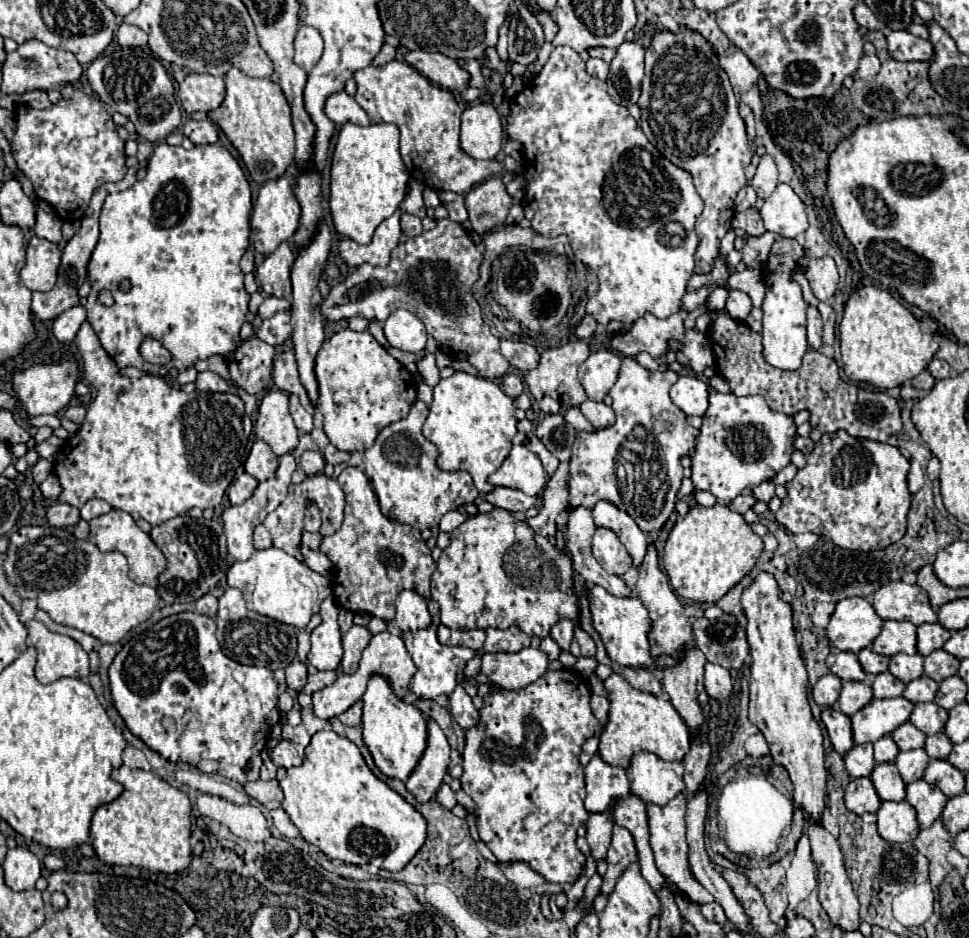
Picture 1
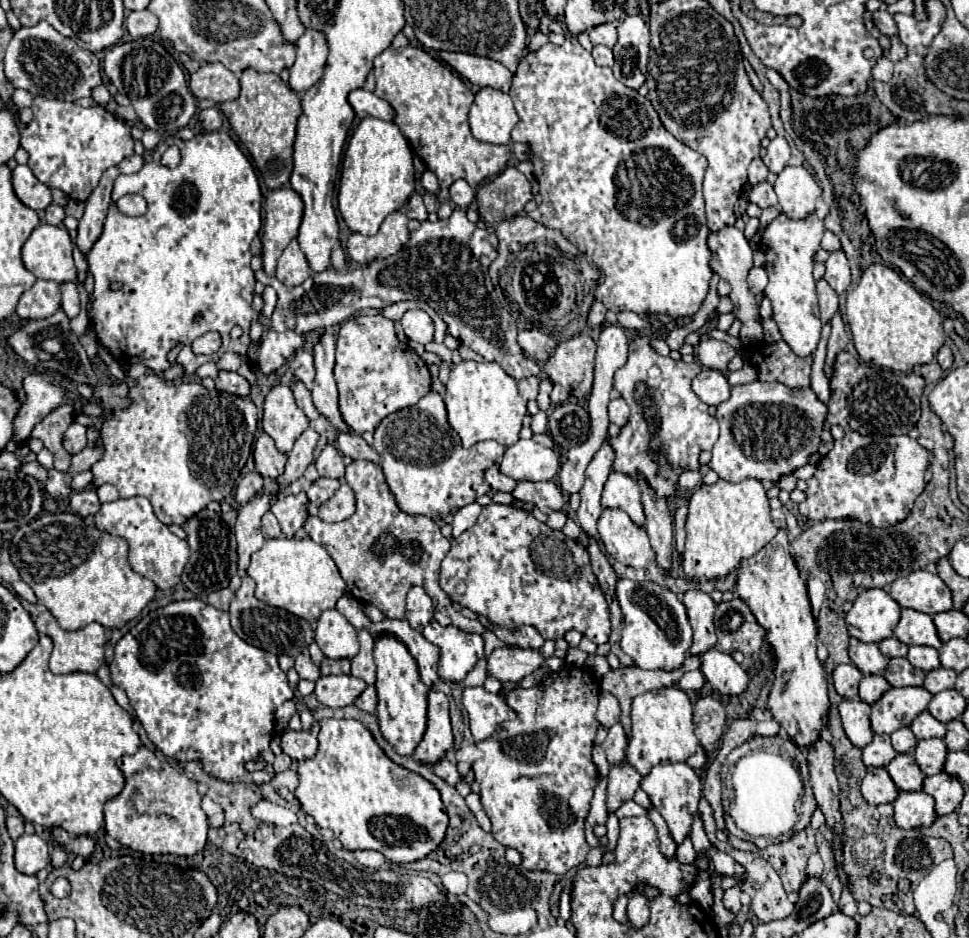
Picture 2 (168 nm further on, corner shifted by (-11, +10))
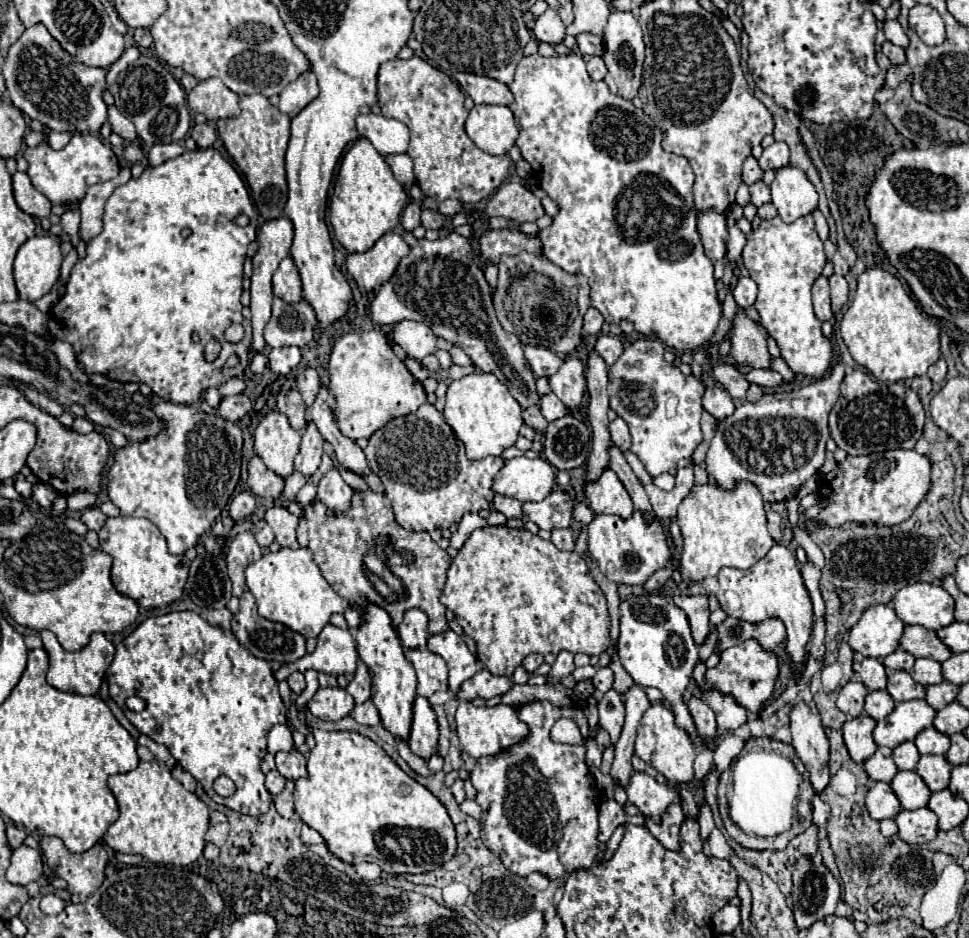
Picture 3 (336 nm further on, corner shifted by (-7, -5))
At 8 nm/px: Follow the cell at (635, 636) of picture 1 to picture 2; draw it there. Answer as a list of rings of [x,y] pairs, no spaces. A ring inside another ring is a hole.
[[[619,579],[615,597],[621,607],[621,649],[635,659],[639,669],[677,669],[691,645],[691,625],[677,595],[653,581]]]

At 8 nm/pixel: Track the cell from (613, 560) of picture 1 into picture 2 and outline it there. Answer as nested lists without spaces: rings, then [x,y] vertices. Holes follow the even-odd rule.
[[[605,509],[599,519],[599,535],[607,553],[629,567],[645,567],[655,559],[645,527],[637,527],[621,509]]]

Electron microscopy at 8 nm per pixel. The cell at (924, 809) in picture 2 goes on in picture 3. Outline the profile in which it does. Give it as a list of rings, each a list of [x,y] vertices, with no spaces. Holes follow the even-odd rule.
[[[931,808],[901,810],[895,822],[899,826],[899,838],[907,844],[923,844],[937,836],[937,816]]]

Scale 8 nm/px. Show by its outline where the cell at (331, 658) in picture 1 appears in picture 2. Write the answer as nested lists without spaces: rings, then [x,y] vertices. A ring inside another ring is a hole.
[[[337,609],[323,611],[317,621],[315,641],[329,659],[353,659],[359,653],[357,629]]]

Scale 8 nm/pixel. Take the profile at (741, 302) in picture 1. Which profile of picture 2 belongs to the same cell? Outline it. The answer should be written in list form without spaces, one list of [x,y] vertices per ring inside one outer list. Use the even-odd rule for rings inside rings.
[[[753,267],[749,271],[749,277],[747,277],[747,283],[749,283],[749,289],[753,295],[761,295],[765,285],[767,285],[767,273],[763,267]]]

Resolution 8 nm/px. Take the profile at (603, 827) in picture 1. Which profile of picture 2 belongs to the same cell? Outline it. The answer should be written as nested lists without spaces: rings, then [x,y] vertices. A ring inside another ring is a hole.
[[[625,763],[623,767],[611,767],[609,785],[607,785],[607,811],[615,813],[625,801],[633,799],[633,793],[639,789],[639,773]]]

